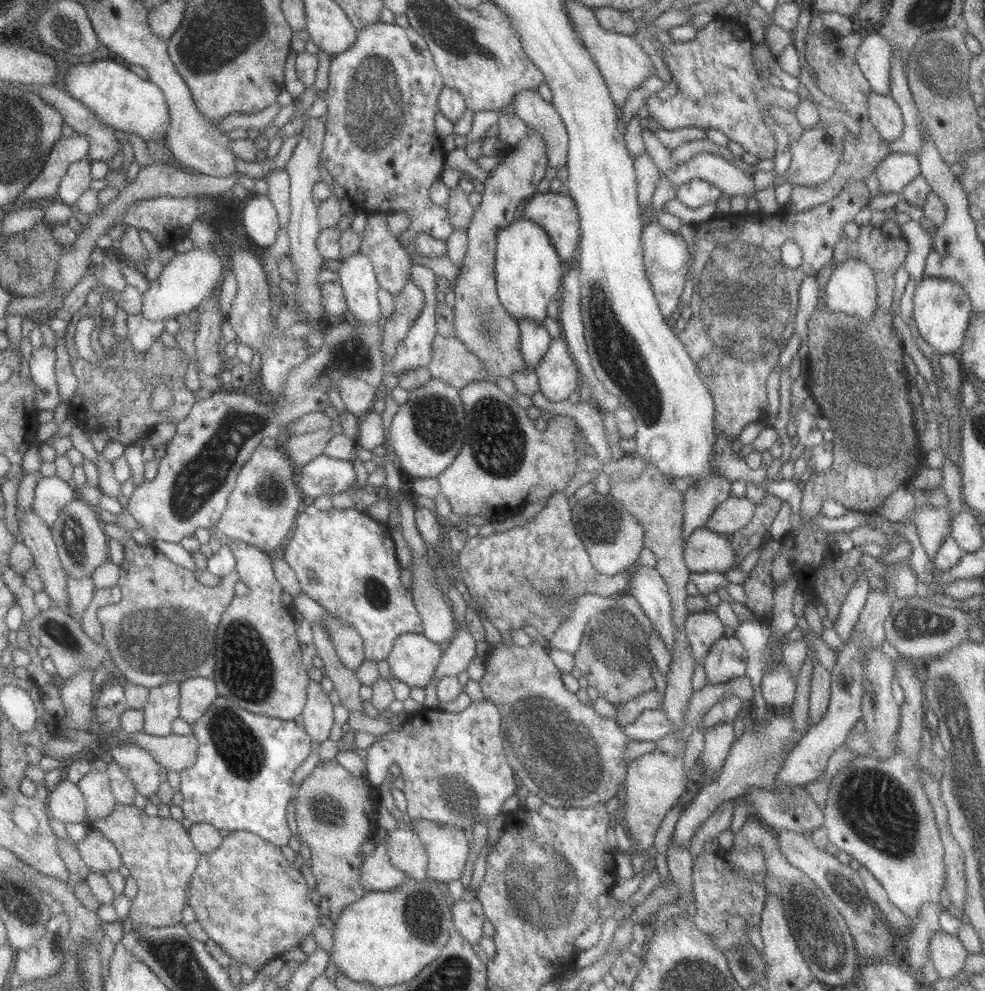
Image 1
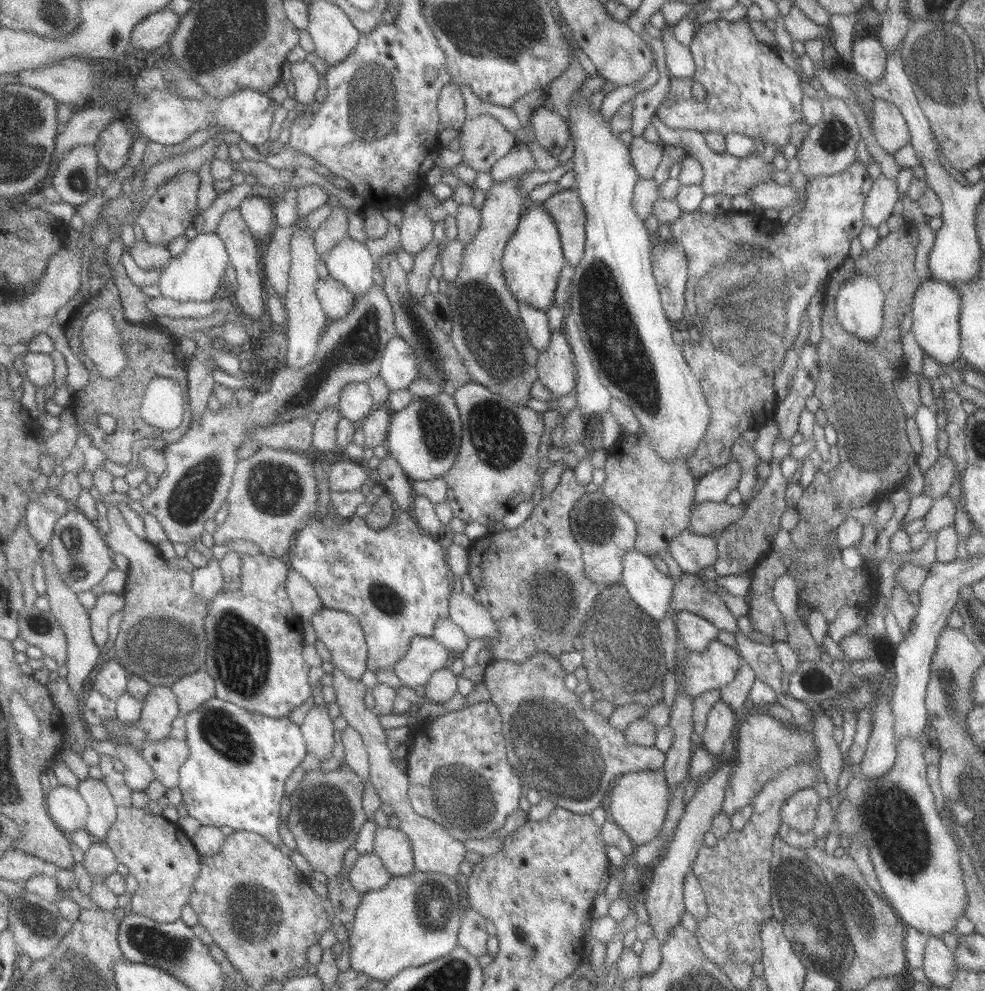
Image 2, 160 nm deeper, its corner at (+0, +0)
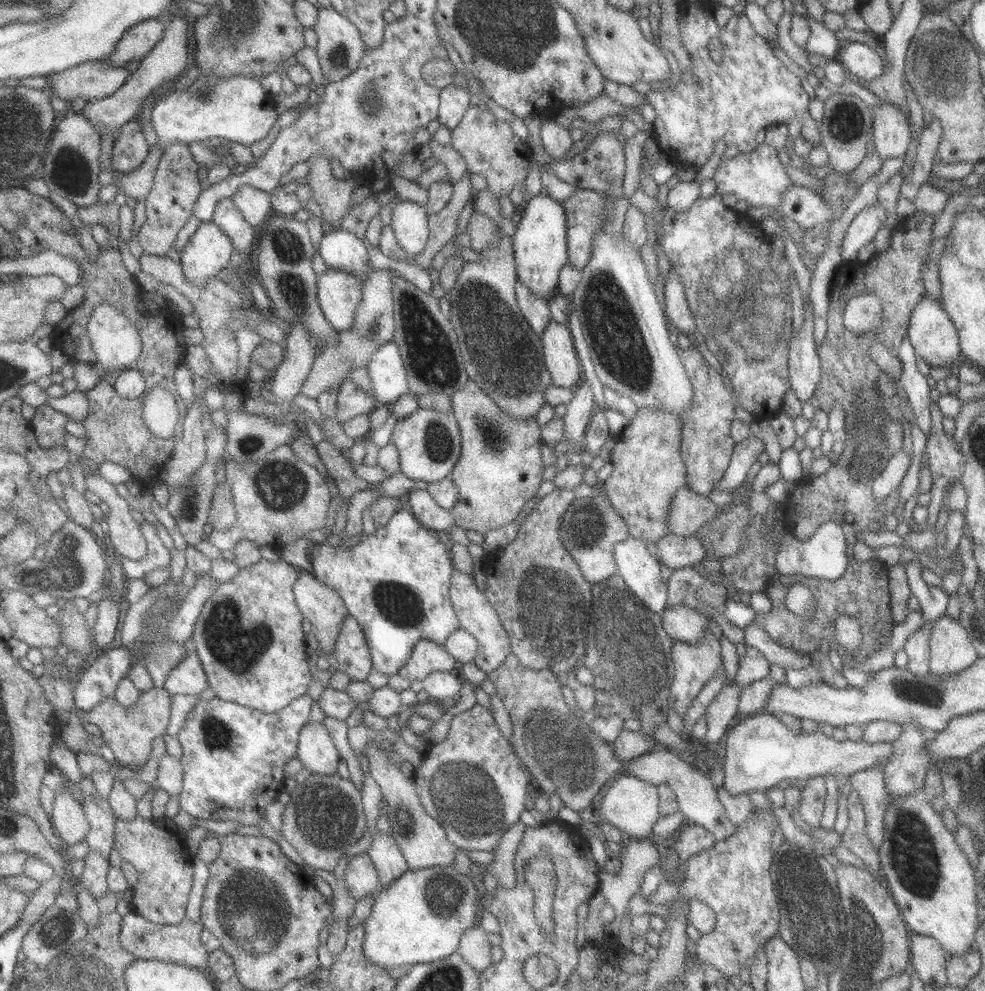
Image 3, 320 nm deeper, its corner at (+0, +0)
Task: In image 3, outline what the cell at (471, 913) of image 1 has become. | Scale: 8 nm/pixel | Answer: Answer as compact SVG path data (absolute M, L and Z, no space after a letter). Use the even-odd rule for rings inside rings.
M475 925L464 932L458 954L482 973L493 964L493 960L491 960L492 946L489 943L488 932L480 925Z

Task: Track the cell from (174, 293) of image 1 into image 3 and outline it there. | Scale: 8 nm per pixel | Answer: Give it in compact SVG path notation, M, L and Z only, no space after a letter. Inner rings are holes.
M212 221L203 223L193 234L179 264L183 274L198 287L219 278L221 271L231 267L234 245L225 232Z

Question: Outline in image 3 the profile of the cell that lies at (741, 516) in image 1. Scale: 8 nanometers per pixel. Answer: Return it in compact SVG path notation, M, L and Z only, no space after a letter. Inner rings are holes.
M686 485L679 487L671 497L666 512L666 529L675 536L694 535L705 523L709 523L719 510L706 496L701 496Z

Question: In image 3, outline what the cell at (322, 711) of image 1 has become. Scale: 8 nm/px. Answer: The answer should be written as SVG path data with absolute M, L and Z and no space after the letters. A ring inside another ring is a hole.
M309 722L302 729L297 757L304 768L319 776L336 774L341 760L340 752L323 722Z

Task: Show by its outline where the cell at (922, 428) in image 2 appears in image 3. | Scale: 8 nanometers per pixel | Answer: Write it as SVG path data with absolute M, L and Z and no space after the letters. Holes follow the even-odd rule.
M906 337L899 344L895 354L901 363L900 375L897 380L911 406L915 424L926 436L931 424L929 386L925 381L926 376L917 370L918 357Z

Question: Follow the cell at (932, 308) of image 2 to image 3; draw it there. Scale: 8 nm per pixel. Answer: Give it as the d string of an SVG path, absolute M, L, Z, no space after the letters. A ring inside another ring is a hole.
M922 296L914 306L906 336L916 356L930 367L955 366L961 360L954 325L947 319L947 314L943 311L940 301L931 300L930 296Z

